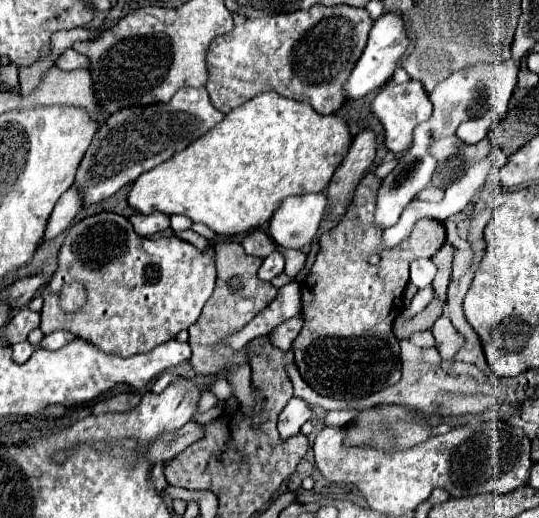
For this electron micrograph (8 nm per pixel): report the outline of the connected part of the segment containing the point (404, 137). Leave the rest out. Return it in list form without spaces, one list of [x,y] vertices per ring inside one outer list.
[[[410,80],[406,84],[386,84],[372,102],[372,112],[380,118],[384,130],[386,130],[386,148],[394,154],[400,154],[410,148],[412,144],[412,130],[416,124],[426,122],[432,116],[432,102],[424,90],[424,86],[416,80]]]

